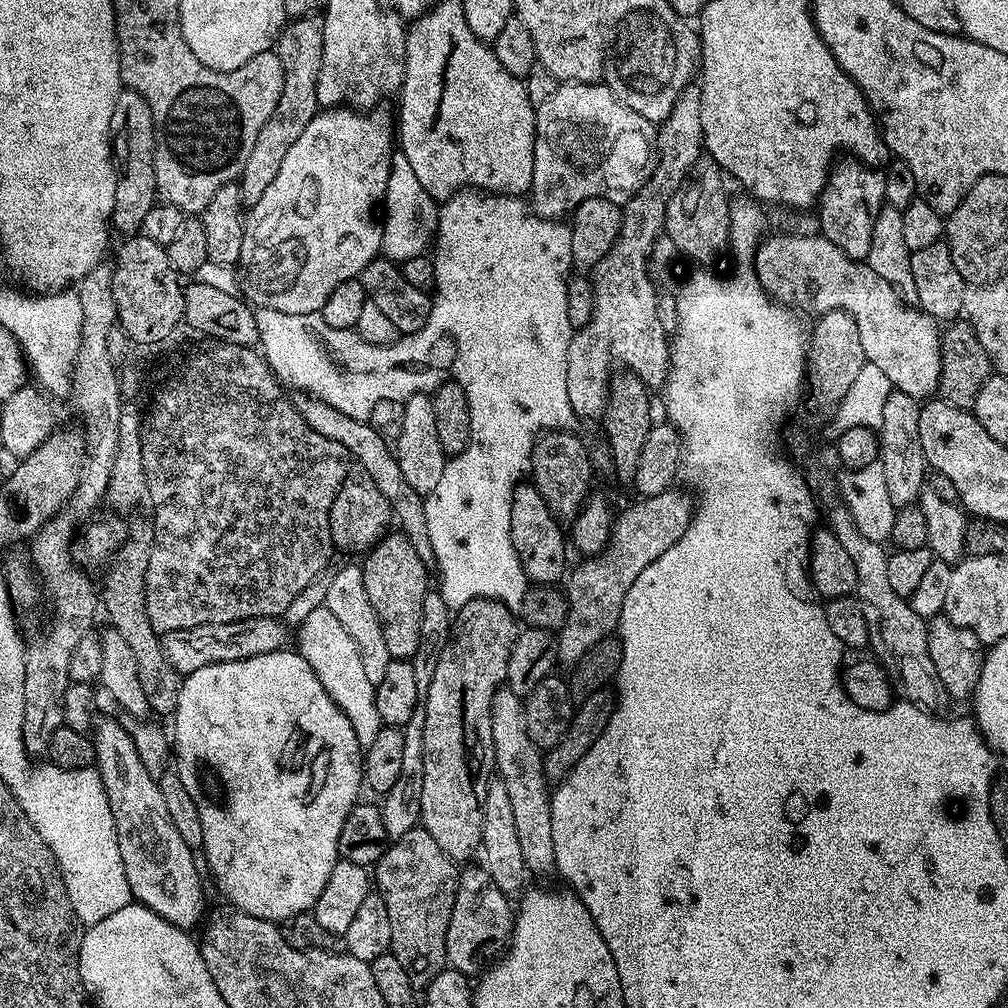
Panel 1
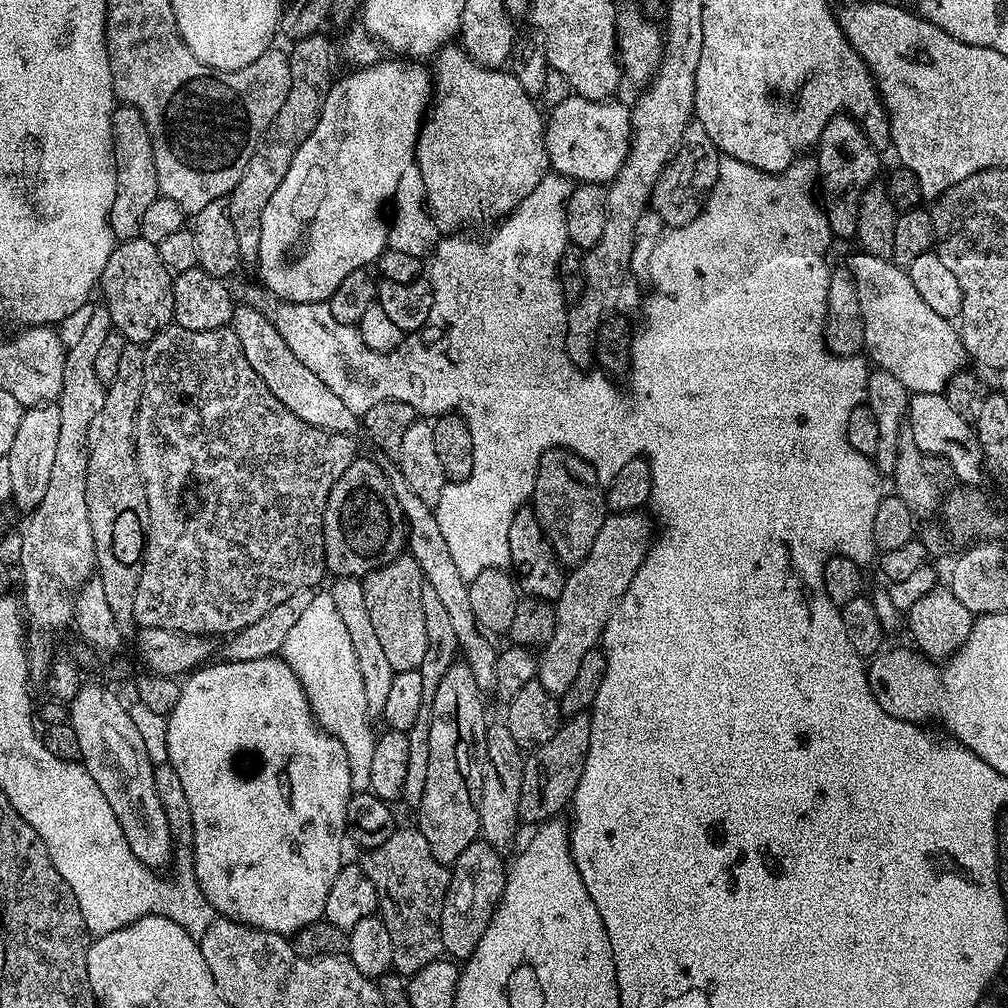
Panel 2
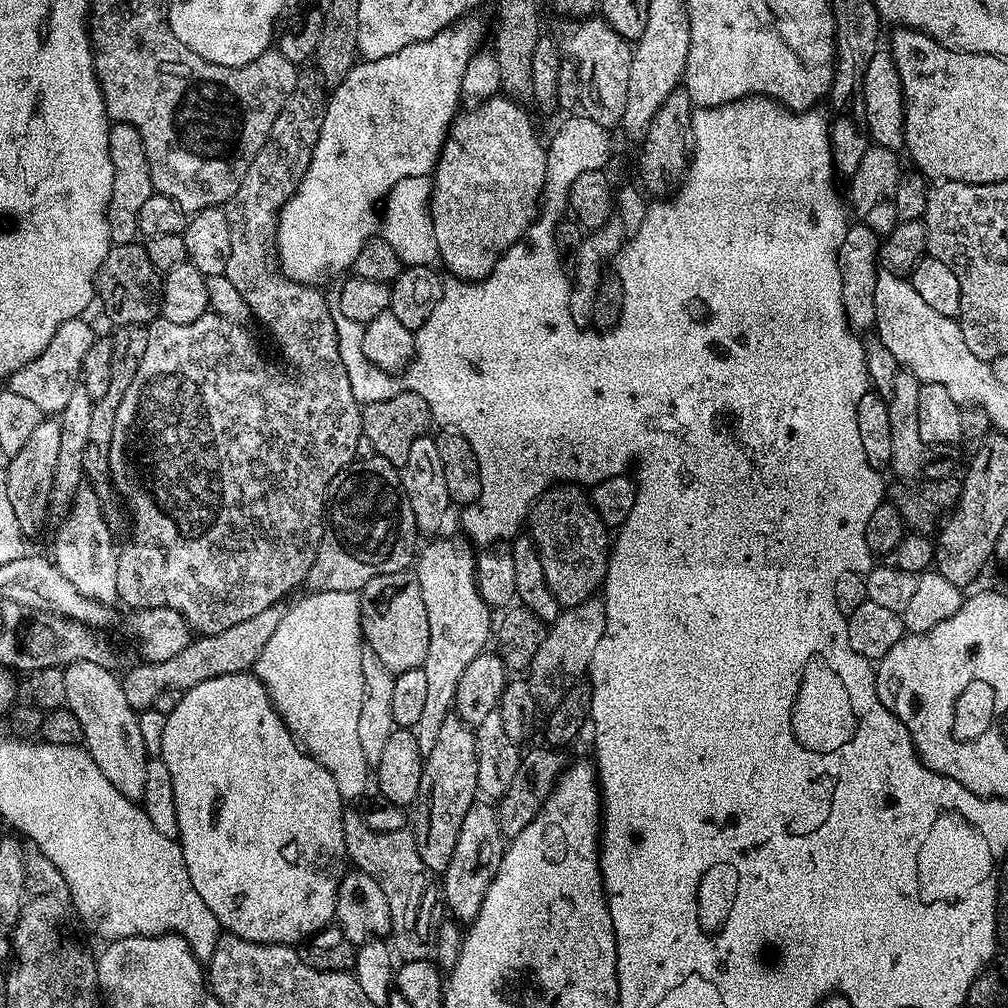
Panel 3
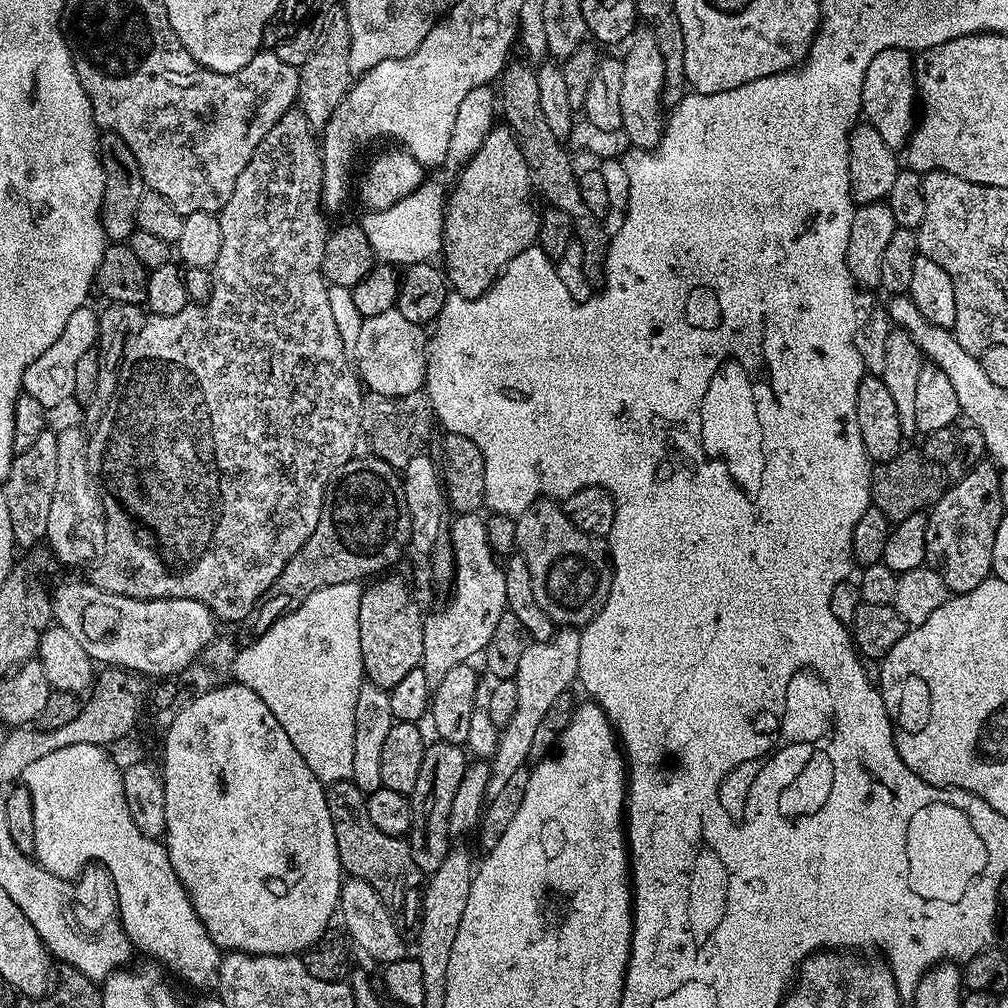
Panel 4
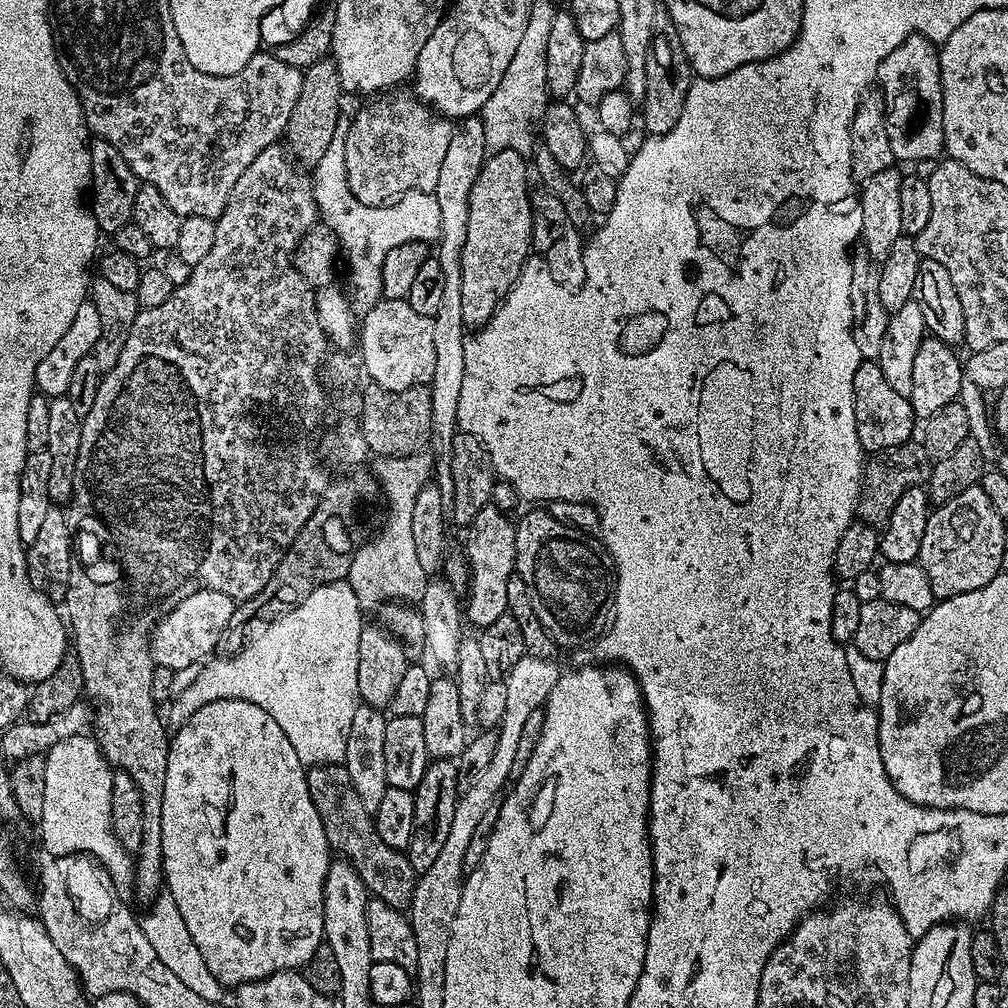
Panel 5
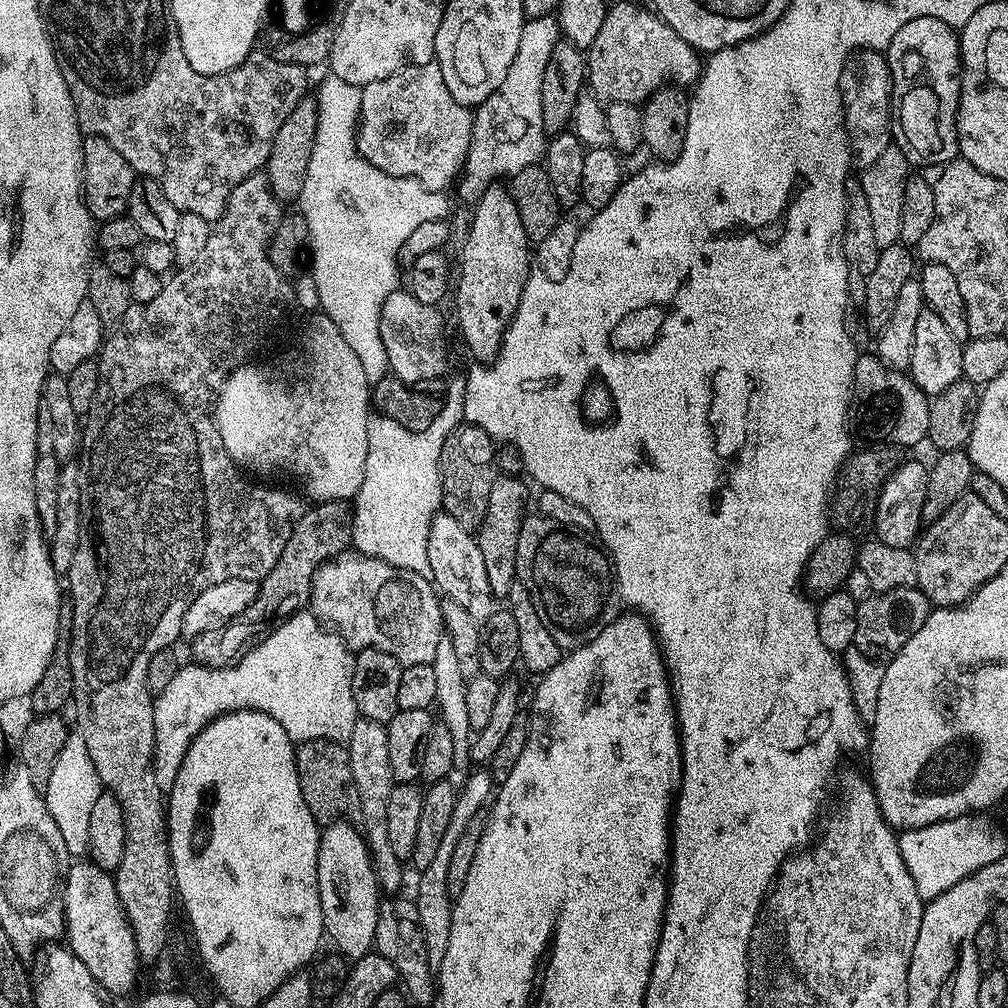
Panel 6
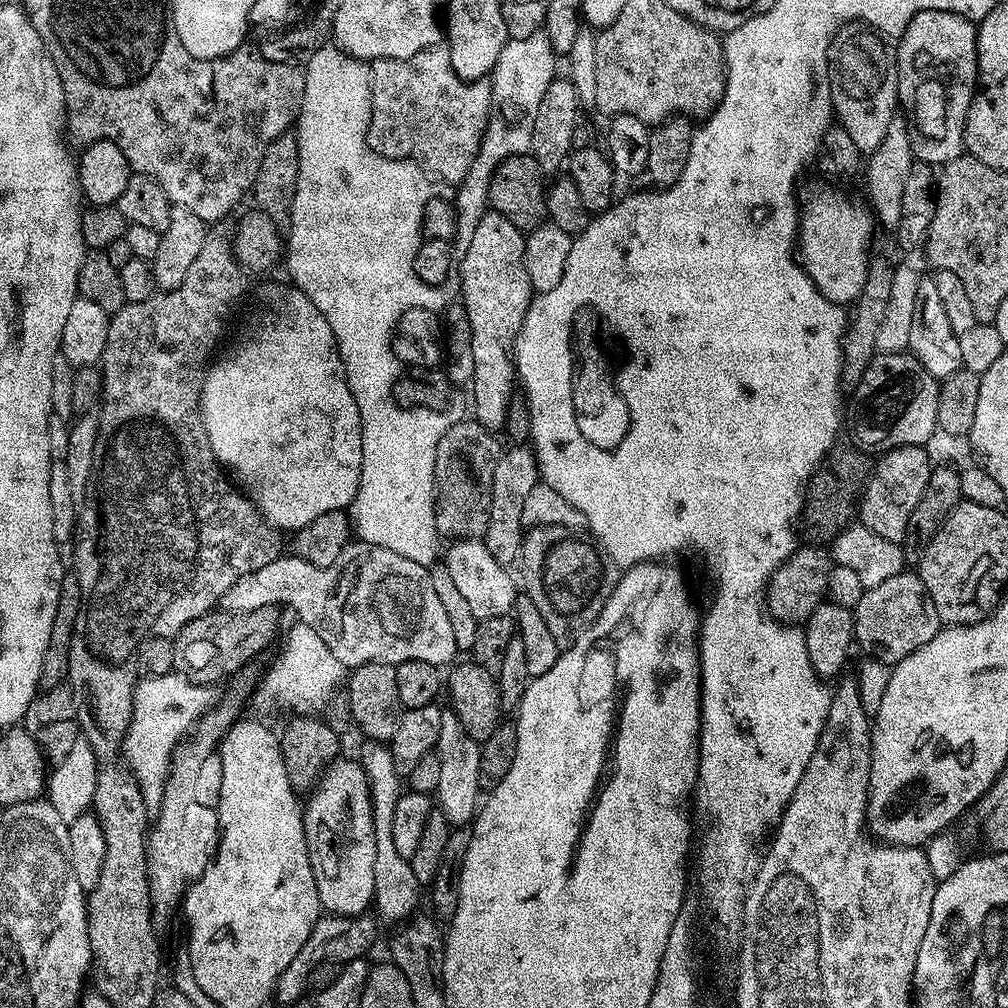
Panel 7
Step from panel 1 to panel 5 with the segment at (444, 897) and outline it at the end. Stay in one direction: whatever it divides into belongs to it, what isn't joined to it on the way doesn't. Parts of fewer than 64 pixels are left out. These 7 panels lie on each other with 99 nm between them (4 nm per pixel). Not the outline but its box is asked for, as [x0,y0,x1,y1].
[307,764,418,910]

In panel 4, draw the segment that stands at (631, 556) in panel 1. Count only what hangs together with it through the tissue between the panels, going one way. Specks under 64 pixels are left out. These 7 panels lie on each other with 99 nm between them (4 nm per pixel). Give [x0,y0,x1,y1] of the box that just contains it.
[488,626,581,797]

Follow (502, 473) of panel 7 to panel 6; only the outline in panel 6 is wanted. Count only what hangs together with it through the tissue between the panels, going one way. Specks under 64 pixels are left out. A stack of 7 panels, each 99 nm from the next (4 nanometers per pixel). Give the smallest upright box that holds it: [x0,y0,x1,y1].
[475,475,526,597]

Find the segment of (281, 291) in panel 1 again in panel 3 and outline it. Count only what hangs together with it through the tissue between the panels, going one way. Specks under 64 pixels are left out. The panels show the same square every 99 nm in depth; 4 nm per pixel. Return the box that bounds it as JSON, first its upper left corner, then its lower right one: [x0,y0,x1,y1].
[276,18,481,286]

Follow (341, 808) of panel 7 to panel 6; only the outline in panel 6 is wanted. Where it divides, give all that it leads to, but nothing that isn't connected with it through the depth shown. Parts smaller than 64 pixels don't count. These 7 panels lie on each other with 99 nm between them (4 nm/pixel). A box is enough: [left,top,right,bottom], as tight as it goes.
[318,818,382,961]

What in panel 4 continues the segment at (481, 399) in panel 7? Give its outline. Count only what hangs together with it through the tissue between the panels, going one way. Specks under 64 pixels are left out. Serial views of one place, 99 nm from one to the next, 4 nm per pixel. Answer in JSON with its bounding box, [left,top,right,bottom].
[442,126,540,300]

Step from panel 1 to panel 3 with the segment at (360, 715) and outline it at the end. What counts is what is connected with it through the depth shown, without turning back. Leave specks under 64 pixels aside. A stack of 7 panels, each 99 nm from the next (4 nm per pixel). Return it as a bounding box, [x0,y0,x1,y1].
[254,592,370,802]

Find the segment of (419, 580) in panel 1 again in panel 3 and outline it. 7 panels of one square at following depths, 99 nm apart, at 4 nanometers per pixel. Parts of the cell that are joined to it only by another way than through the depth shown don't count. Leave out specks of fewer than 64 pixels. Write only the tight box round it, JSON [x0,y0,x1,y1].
[358,570,430,674]

